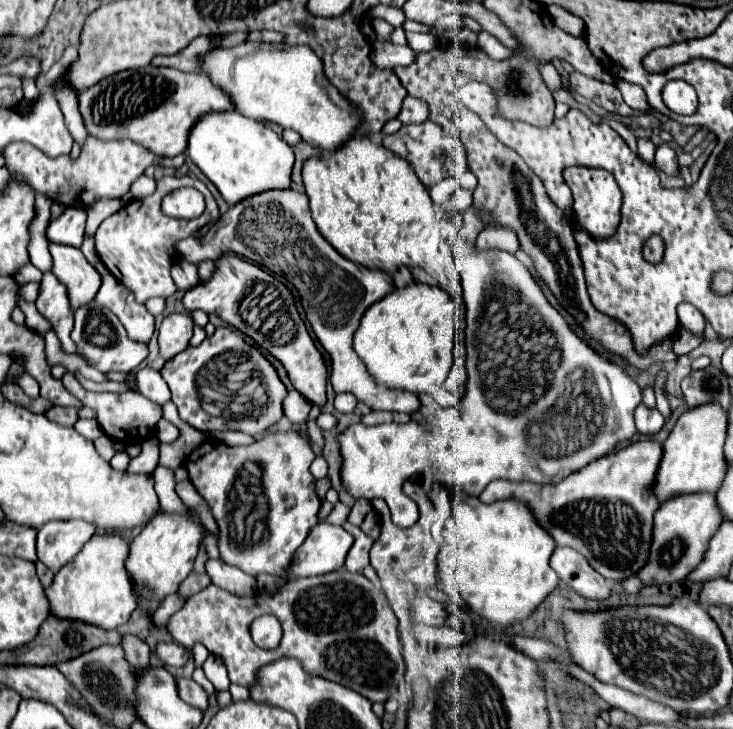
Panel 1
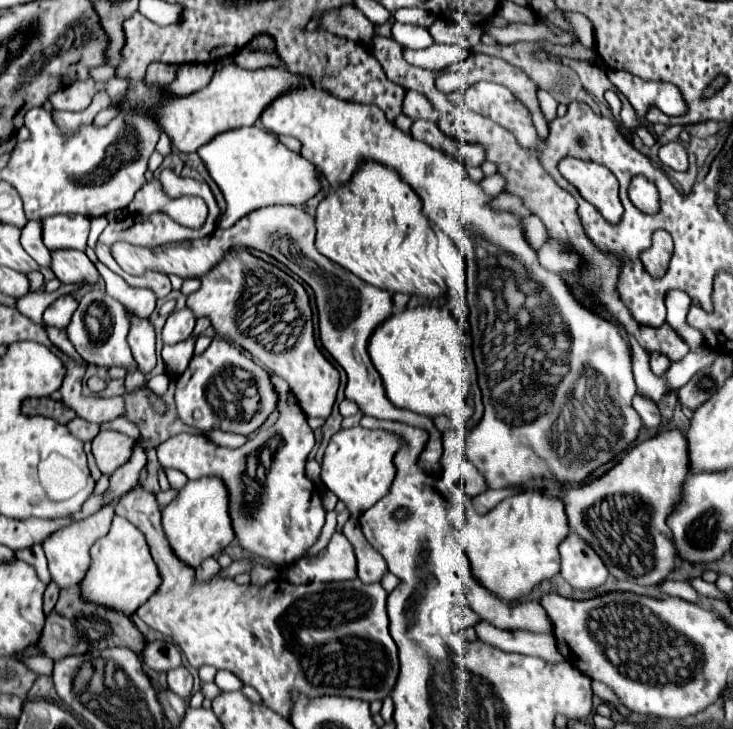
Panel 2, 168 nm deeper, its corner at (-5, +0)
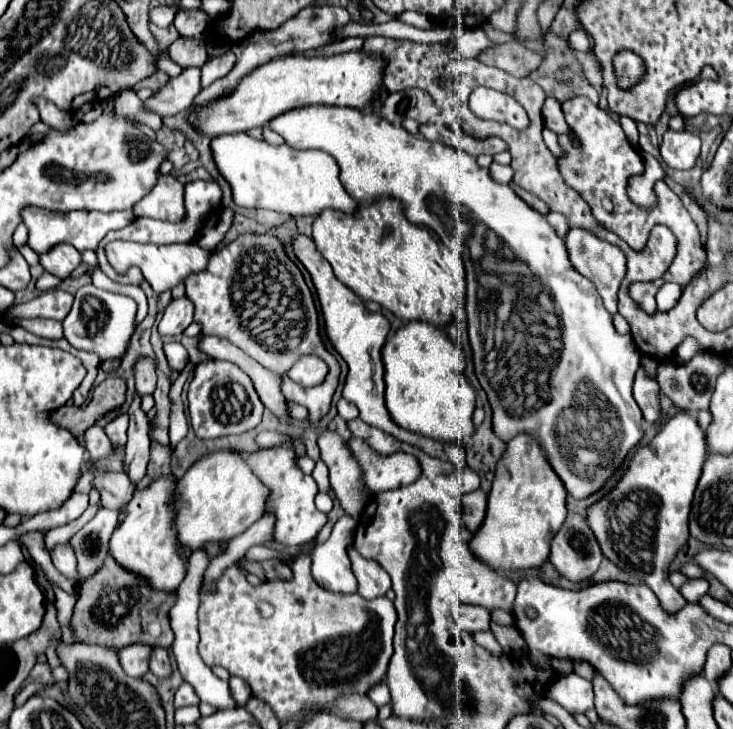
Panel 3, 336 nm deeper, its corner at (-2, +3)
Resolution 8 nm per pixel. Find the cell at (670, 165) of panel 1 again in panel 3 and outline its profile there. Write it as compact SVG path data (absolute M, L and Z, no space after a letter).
M667 131L661 143L661 157L671 169L691 169L695 165L695 157L699 157L701 141L695 133L689 131Z

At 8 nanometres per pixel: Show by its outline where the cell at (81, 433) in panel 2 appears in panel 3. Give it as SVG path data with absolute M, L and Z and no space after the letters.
M99 425L89 427L83 433L83 439L85 439L85 449L93 459L99 459L99 457L105 457L111 453L111 441Z

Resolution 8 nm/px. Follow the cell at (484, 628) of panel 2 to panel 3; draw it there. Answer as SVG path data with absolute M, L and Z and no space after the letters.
M493 611L493 613L491 613L491 623L493 623L493 621L499 623L499 625L517 629L517 627L515 627L515 619L513 619L513 615L511 615L511 613L505 613L505 611Z

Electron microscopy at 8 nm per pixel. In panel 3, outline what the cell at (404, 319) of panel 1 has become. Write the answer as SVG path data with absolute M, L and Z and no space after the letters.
M409 321L405 327L397 329L391 337L387 337L381 357L385 367L385 405L397 425L415 433L425 433L427 437L443 443L465 441L473 435L475 427L471 415L475 409L475 393L463 375L465 351L451 341L445 329L433 327L427 321Z

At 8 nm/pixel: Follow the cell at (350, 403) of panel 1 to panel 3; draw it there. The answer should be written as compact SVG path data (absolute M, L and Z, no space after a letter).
M339 399L337 411L339 411L339 415L341 415L345 421L351 421L351 419L357 419L357 417L359 417L359 409L357 409L351 401L347 401L347 399Z

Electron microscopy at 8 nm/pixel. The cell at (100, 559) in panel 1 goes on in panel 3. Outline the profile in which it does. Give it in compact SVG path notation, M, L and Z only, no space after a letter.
M159 477L147 489L137 491L133 501L129 501L129 505L121 511L121 521L109 539L109 555L117 561L117 565L127 569L141 581L147 581L153 591L175 591L187 573L185 561L177 553L179 541L173 525L173 495L175 477Z

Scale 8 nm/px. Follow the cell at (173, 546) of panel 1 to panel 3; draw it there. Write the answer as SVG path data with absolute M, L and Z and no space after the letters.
M231 449L215 451L201 457L189 467L189 471L177 481L175 493L175 527L181 545L197 551L205 543L231 541L247 531L257 519L263 517L267 489L241 461L241 455Z

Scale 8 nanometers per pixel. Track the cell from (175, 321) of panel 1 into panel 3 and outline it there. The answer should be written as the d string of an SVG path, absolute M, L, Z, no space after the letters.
M187 297L171 299L163 319L159 321L159 335L175 337L181 335L193 323L193 303Z

